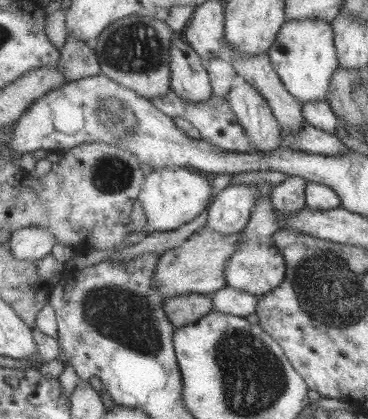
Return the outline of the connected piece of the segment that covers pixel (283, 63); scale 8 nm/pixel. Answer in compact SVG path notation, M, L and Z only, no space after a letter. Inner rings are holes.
M318 18L287 21L280 28L276 41L267 54L286 90L301 104L328 99L332 74L340 68L334 43L334 30L328 20Z

